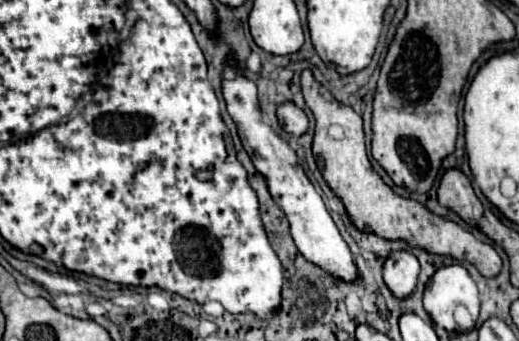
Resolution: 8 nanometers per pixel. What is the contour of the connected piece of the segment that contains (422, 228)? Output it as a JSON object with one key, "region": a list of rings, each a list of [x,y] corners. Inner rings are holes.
{"region":[[[309,69],[301,73],[301,89],[305,103],[311,107],[315,115],[315,137],[313,137],[313,155],[317,167],[331,187],[331,191],[343,201],[353,225],[361,231],[377,233],[385,239],[403,239],[413,247],[421,247],[429,253],[447,255],[453,259],[473,263],[481,275],[493,277],[501,271],[501,257],[497,251],[479,239],[475,239],[469,231],[459,227],[457,223],[431,213],[423,203],[397,195],[371,167],[367,151],[365,151],[365,135],[363,135],[363,119],[351,107],[341,105],[333,93],[323,87]]]}

